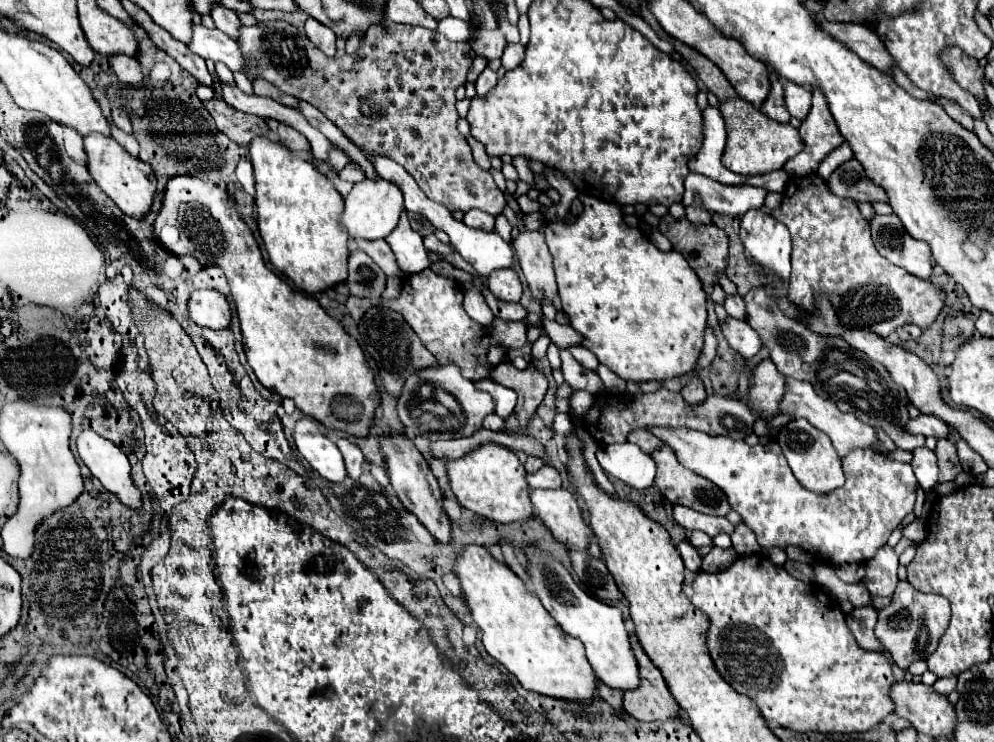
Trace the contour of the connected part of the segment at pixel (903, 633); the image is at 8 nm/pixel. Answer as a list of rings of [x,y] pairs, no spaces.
[[[900,581],[896,593],[892,595],[892,605],[878,611],[876,637],[882,647],[892,655],[894,663],[900,669],[908,669],[910,663],[928,659],[948,627],[950,621],[950,605],[942,595],[926,595],[916,591],[908,581]]]

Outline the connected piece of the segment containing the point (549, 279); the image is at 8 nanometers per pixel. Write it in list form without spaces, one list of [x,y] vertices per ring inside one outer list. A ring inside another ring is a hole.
[[[540,231],[520,233],[518,239],[514,241],[514,249],[518,253],[520,267],[532,291],[532,297],[538,301],[552,299],[558,293],[558,287],[552,267],[552,255],[544,241],[544,233]]]

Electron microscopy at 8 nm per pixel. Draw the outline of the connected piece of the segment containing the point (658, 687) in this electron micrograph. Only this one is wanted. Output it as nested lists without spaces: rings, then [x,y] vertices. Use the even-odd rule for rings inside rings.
[[[630,635],[630,643],[640,665],[642,685],[640,689],[624,693],[624,707],[628,715],[640,721],[666,721],[680,717],[680,707],[670,695],[660,669],[650,661],[636,635]]]

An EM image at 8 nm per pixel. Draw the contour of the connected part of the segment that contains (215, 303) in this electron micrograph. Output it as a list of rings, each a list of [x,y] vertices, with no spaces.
[[[194,291],[188,303],[190,317],[204,327],[224,329],[230,325],[232,311],[226,295],[220,291]]]

